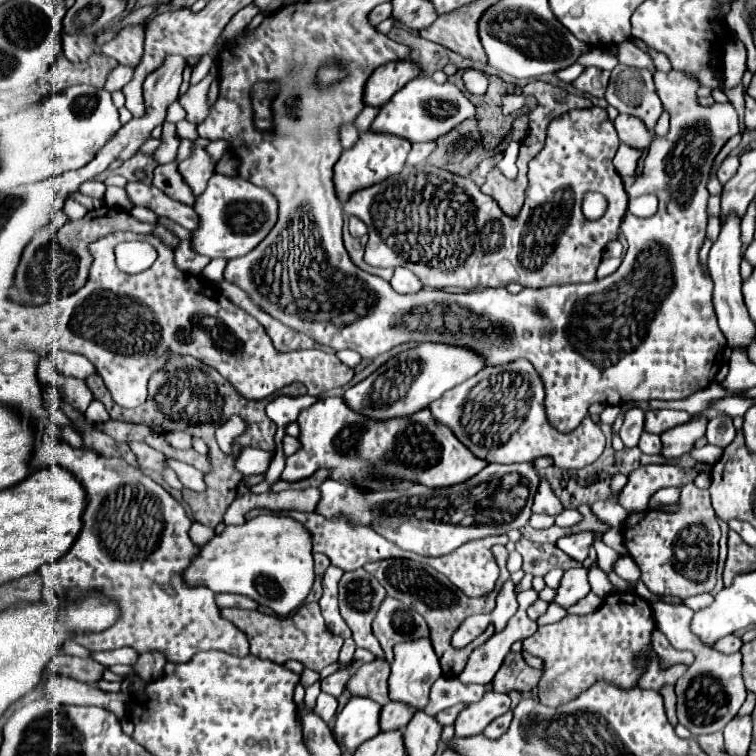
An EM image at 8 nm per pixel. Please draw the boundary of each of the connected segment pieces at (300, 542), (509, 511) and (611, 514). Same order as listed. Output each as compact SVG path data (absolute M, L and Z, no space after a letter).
M259 515L245 521L243 525L227 525L221 533L215 533L205 545L199 547L197 555L183 573L183 579L189 587L209 587L213 593L237 593L251 597L259 605L271 607L279 617L287 617L295 611L309 595L313 587L313 557L311 557L311 535L307 529L291 517L281 515Z
M489 463L481 473L465 483L445 489L411 485L407 489L391 491L363 491L355 485L343 485L327 479L319 487L321 499L315 513L323 515L325 519L351 519L351 523L357 525L371 525L377 533L401 549L427 557L439 557L451 553L467 541L487 535L501 535L509 529L521 529L531 517L537 487L539 475L533 463Z
M605 499L605 501L597 501L591 505L593 507L593 513L609 523L611 527L621 527L623 525L623 519L627 517L627 511L623 507L619 507L619 503L615 499Z

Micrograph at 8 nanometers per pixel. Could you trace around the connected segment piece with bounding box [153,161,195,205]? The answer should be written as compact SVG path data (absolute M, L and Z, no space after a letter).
M177 163L157 165L153 171L153 185L161 189L165 195L171 195L171 199L179 199L187 205L195 203L195 197L191 195L191 189L183 183L183 177L177 171Z

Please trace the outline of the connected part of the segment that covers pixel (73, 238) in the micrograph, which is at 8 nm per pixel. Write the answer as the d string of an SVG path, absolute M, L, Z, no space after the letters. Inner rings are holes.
M107 205L87 211L87 215L79 221L67 221L61 229L41 227L23 251L21 263L17 267L15 285L11 289L11 297L15 297L15 301L23 303L23 305L45 305L47 301L55 301L59 297L59 293L65 297L65 295L79 291L87 281L87 273L89 273L89 265L91 265L91 255L87 251L87 243L101 239L119 229L127 229L127 231L135 231L135 233L151 233L149 223L139 223L127 211L113 209ZM73 255L81 255L77 259L79 265L65 265L65 259L71 257L71 261L73 261Z

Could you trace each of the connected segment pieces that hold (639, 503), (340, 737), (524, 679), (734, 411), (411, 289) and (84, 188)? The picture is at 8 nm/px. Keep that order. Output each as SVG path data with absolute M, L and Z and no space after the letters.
M641 465L629 475L629 483L619 495L619 503L631 513L641 511L647 507L649 497L661 487L683 487L697 477L693 467L679 467L679 465Z
M351 697L343 711L333 719L331 733L335 741L353 753L363 741L375 737L379 729L379 707L367 697Z
M509 651L501 669L497 671L497 675L493 679L493 689L497 693L511 693L511 691L529 693L531 689L537 687L539 675L541 675L541 669L529 667L523 661L521 653Z
M723 397L723 399L717 399L717 403L713 401L709 405L709 409L717 409L717 411L723 411L731 417L737 417L737 415L745 415L745 411L751 407L751 399L741 399L741 397Z
M397 267L395 275L391 279L391 287L397 293L415 293L415 291L421 289L421 283L419 283L419 279L411 271L407 271L405 267Z
M91 179L91 181L87 181L87 183L83 183L81 187L79 187L79 191L83 193L83 195L89 195L89 197L103 197L105 195L105 183L103 181L97 181L97 179Z

